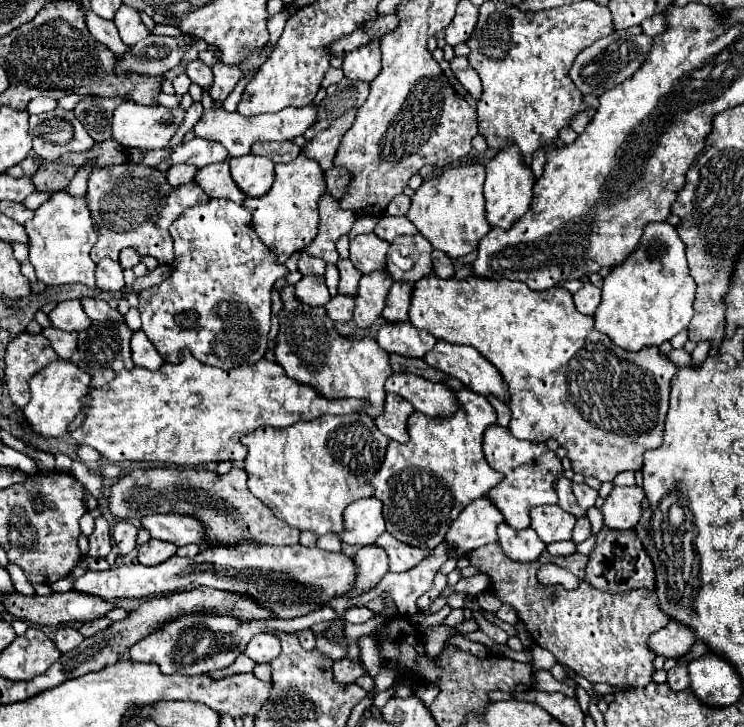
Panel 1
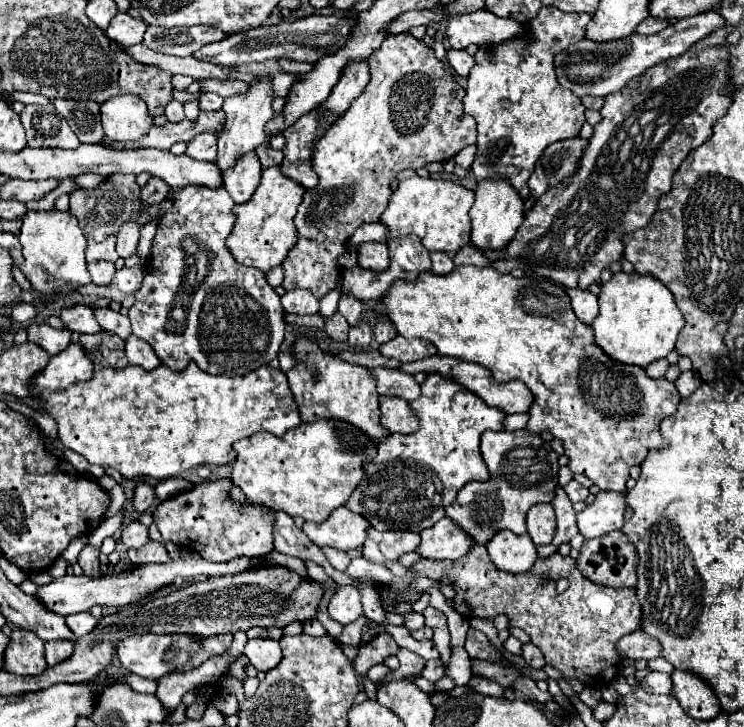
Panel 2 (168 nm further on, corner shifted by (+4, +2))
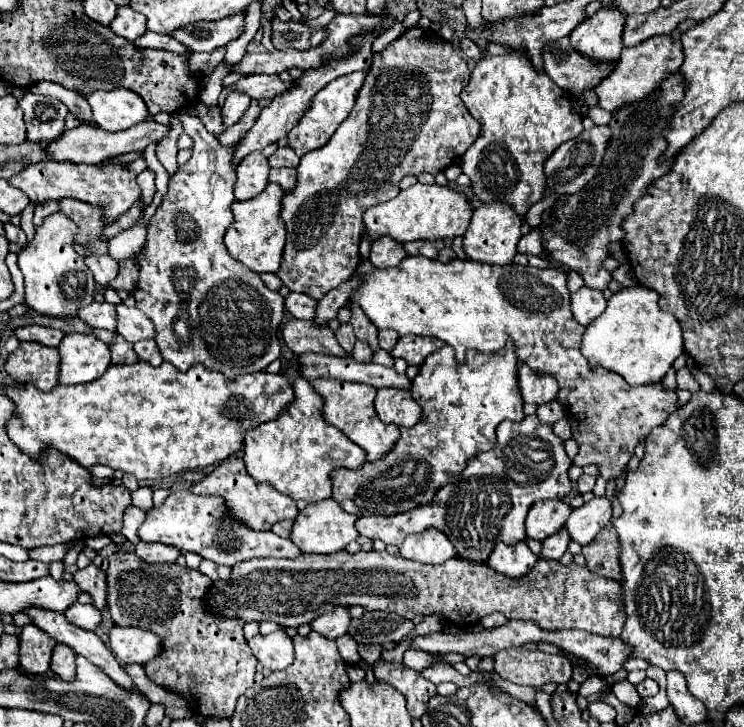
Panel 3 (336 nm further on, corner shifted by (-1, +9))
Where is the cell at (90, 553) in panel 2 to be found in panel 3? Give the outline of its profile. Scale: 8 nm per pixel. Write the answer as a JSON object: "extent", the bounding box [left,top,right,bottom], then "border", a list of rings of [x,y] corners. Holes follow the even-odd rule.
{"extent":[73,564,107,610],"border":[[[89,564],[85,570],[75,572],[73,578],[75,578],[77,586],[91,596],[91,604],[97,610],[103,610],[107,604],[105,602],[105,572],[101,572],[97,566]]]}

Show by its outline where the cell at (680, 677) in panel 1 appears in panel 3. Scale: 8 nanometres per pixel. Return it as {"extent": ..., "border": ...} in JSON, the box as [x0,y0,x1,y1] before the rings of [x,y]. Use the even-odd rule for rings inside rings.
{"extent":[637,678,659,698],"border":[[[645,678],[641,684],[637,684],[637,692],[641,698],[647,698],[647,696],[655,696],[659,692],[659,684],[651,678]]]}

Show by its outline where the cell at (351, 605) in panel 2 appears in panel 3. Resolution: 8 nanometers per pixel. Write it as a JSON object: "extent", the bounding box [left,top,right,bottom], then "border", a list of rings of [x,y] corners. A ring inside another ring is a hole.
{"extent":[311,606,351,640],"border":[[[337,606],[333,612],[323,614],[315,622],[311,622],[311,630],[323,634],[325,638],[335,640],[335,638],[339,638],[339,636],[343,636],[347,632],[349,622],[351,622],[351,616],[349,616],[347,608]]]}

